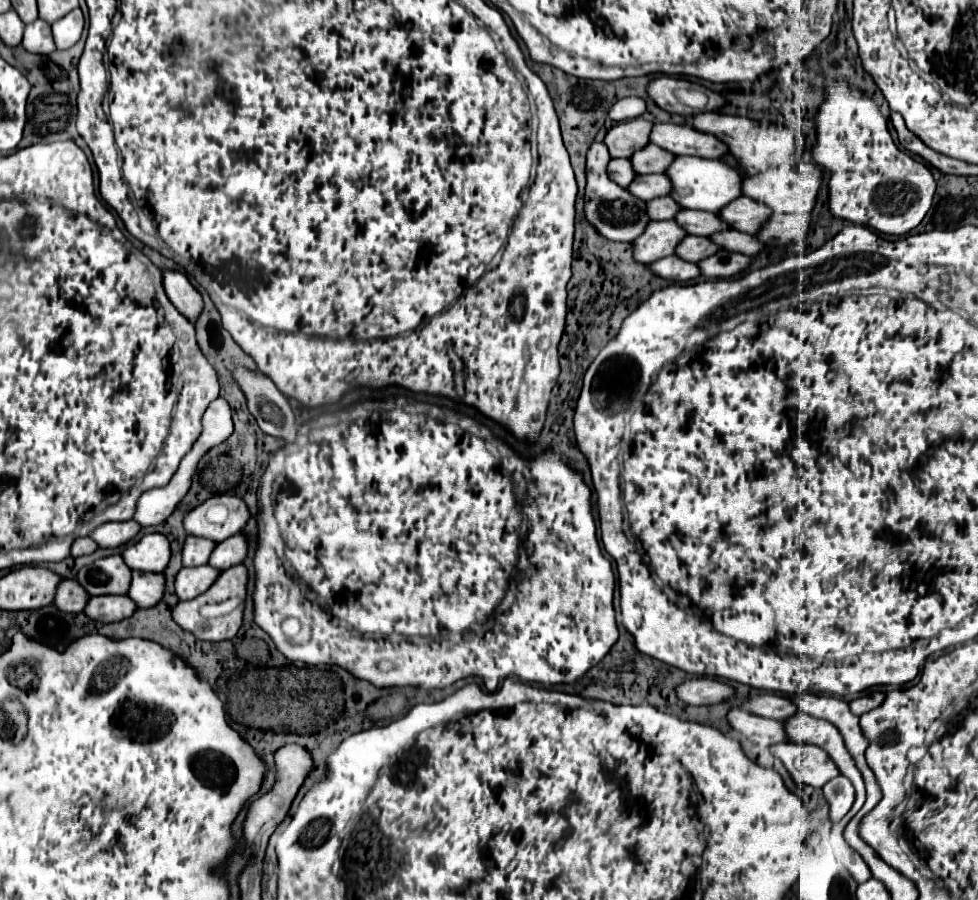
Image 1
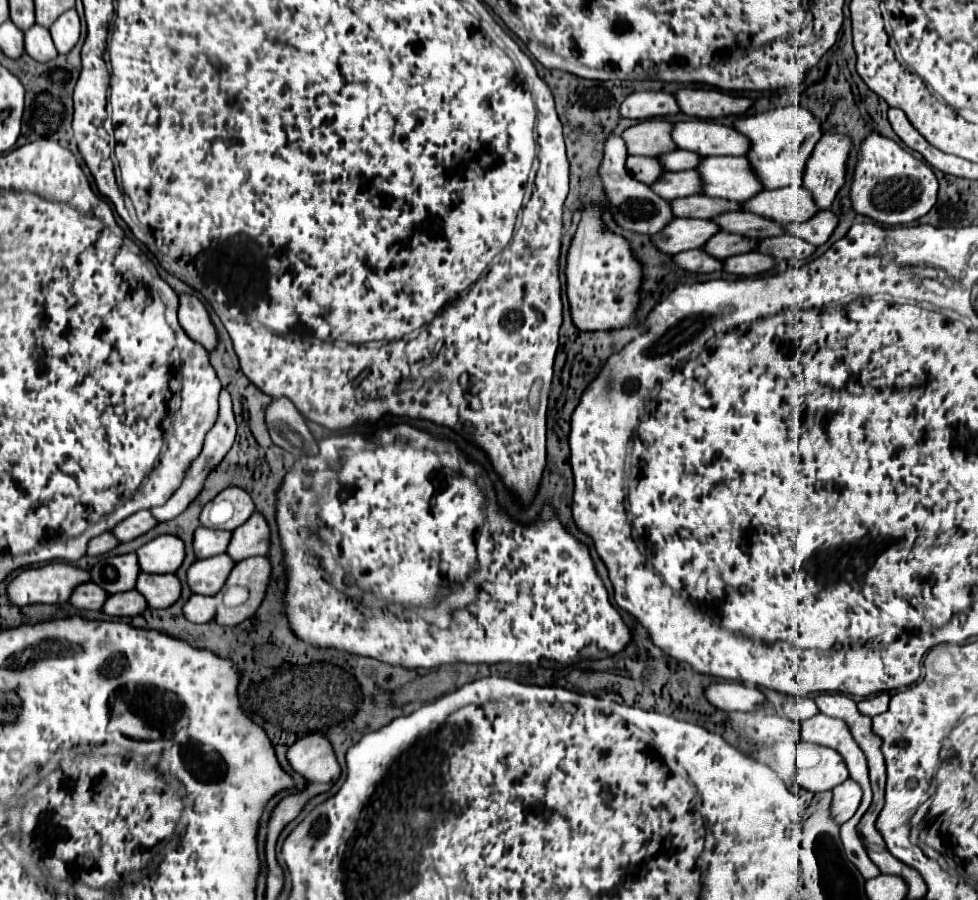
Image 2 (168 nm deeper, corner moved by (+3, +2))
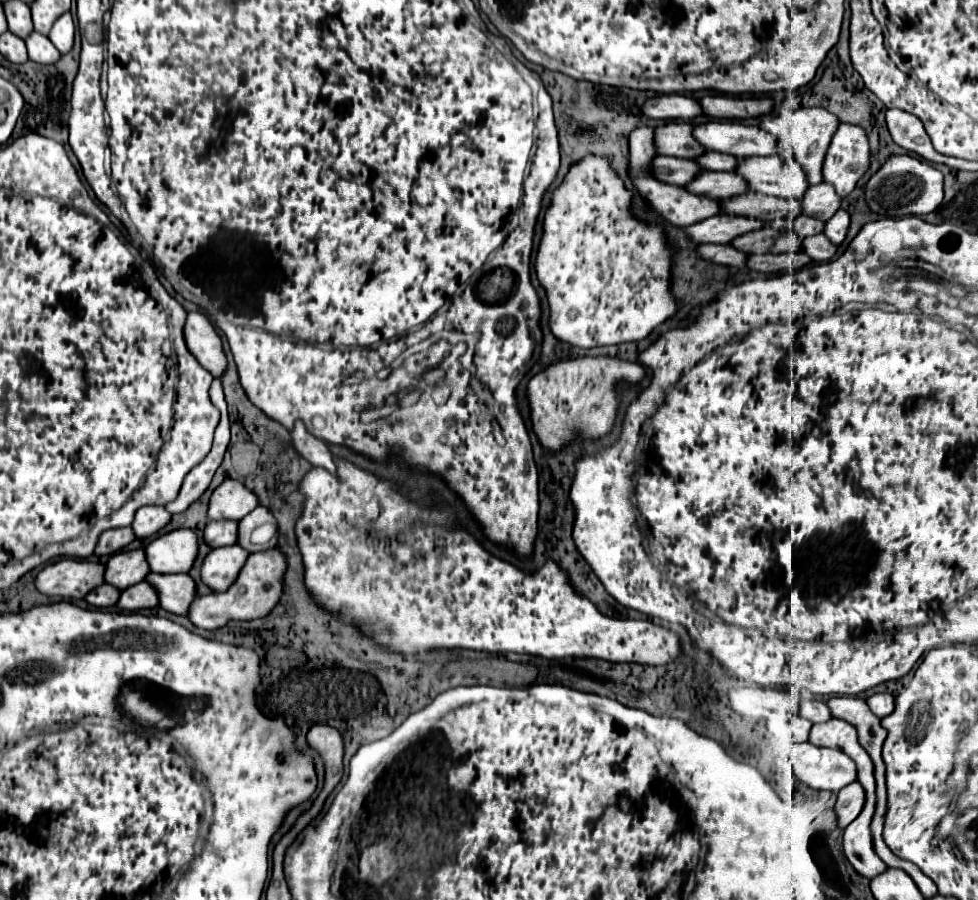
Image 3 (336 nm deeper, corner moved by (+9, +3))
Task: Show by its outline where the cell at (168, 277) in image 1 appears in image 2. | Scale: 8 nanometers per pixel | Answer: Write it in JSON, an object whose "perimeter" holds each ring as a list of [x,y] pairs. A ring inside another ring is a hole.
{"perimeter":[[[181,294],[179,296],[179,324],[187,332],[187,336],[199,342],[207,352],[217,348],[217,330],[205,310],[205,306],[195,298]]]}

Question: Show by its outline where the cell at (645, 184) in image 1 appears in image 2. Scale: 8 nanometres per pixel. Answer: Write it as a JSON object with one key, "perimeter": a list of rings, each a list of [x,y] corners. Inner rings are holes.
{"perimeter":[[[685,170],[685,172],[665,172],[653,186],[655,192],[659,192],[661,198],[665,200],[675,200],[675,198],[687,198],[701,194],[699,188],[703,188],[703,182],[699,180],[695,170]]]}

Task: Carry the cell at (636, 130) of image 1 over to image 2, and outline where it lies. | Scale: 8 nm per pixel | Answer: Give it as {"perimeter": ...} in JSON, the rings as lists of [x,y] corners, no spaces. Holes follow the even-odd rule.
{"perimeter":[[[655,118],[655,120],[639,122],[637,126],[625,130],[621,136],[627,142],[629,154],[661,156],[677,150],[675,142],[671,140],[671,128],[673,128],[671,122]]]}

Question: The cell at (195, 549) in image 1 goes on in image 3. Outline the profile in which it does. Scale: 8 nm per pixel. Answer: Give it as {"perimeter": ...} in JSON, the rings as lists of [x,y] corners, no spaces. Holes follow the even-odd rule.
{"perimeter":[[[209,521],[203,531],[203,539],[211,549],[235,545],[237,541],[235,537],[237,537],[237,523],[233,521]]]}

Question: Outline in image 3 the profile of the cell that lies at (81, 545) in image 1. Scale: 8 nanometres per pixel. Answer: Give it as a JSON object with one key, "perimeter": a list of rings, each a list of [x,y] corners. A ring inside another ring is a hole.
{"perimeter":[[[121,527],[121,529],[109,529],[99,535],[99,541],[95,545],[95,555],[113,555],[127,547],[135,539],[131,527]]]}

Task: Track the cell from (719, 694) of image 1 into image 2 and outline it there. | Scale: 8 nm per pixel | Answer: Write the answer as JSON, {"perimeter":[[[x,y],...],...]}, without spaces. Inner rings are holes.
{"perimeter":[[[717,682],[705,690],[707,700],[725,712],[753,712],[763,706],[759,688],[747,688],[737,682]]]}

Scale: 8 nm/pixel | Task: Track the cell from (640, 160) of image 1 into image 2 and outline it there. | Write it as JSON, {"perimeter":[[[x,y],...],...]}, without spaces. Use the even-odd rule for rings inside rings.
{"perimeter":[[[673,150],[669,154],[659,156],[659,160],[667,170],[677,172],[677,170],[693,170],[693,168],[697,168],[699,160],[703,160],[703,156],[699,156],[695,152],[687,152],[687,150]]]}

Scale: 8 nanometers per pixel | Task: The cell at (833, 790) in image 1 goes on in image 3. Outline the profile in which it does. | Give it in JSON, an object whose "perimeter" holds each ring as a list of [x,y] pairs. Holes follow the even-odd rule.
{"perimeter":[[[857,781],[849,783],[847,787],[843,787],[837,793],[837,803],[835,803],[837,825],[841,829],[845,829],[861,813],[863,803],[865,803],[865,791],[863,791],[863,787]]]}

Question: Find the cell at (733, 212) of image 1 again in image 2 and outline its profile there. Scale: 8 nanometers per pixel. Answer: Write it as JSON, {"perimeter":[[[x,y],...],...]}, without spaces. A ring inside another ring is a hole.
{"perimeter":[[[803,186],[795,188],[795,192],[791,188],[763,190],[761,194],[747,200],[743,208],[745,212],[755,212],[783,224],[807,222],[811,216],[815,216],[815,212],[819,212],[811,192],[807,192]]]}

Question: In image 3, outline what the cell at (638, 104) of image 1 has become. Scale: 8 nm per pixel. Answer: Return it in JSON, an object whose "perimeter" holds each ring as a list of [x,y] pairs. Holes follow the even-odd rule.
{"perimeter":[[[671,93],[671,95],[657,95],[657,97],[647,99],[641,107],[641,115],[649,117],[649,119],[689,121],[689,119],[701,115],[701,107],[699,107],[699,101],[695,101],[691,97]]]}

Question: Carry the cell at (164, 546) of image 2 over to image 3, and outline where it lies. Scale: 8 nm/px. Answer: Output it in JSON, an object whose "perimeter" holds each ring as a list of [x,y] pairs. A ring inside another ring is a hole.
{"perimeter":[[[189,529],[165,533],[145,547],[145,557],[153,573],[187,573],[197,557],[197,535]]]}

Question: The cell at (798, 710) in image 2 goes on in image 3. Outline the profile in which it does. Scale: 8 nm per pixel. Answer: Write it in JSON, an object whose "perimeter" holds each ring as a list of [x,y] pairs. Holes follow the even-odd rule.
{"perimeter":[[[807,699],[807,701],[801,701],[799,703],[799,715],[809,719],[811,723],[821,723],[821,721],[827,721],[831,719],[831,713],[827,709],[827,705],[819,699]]]}

